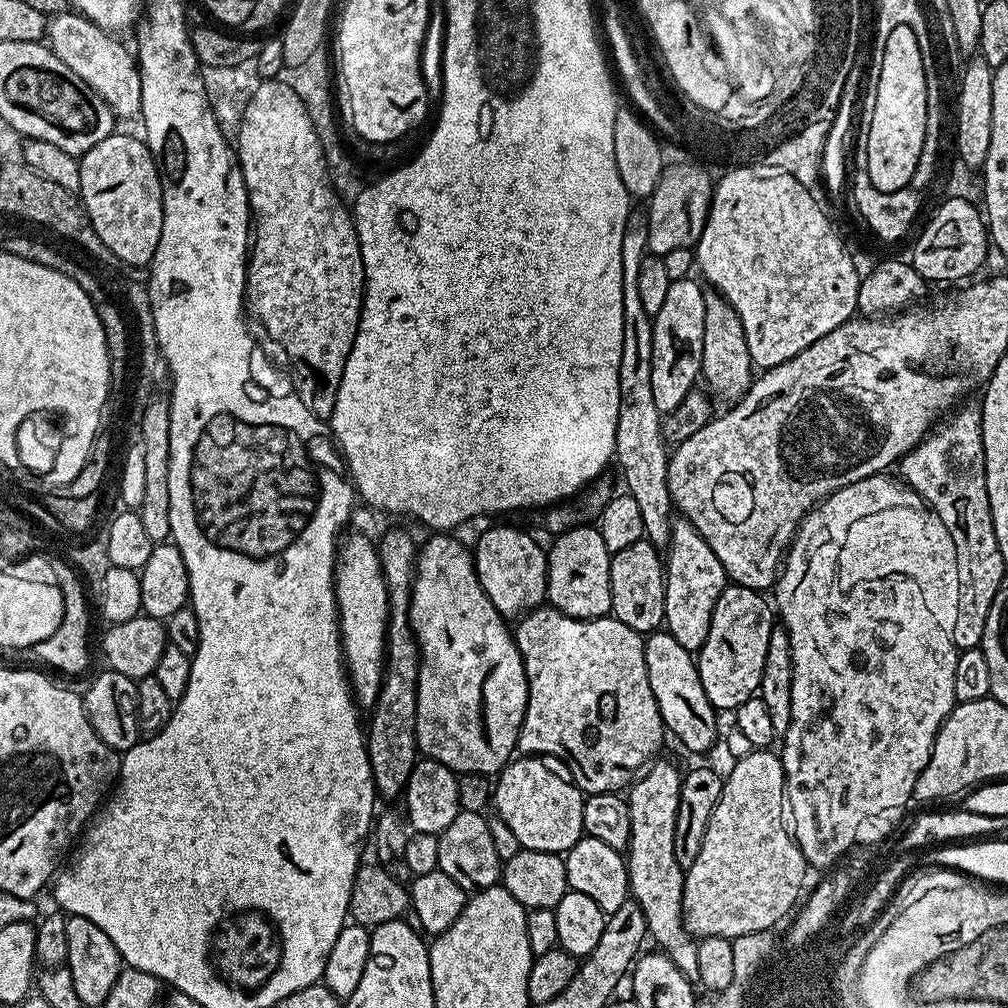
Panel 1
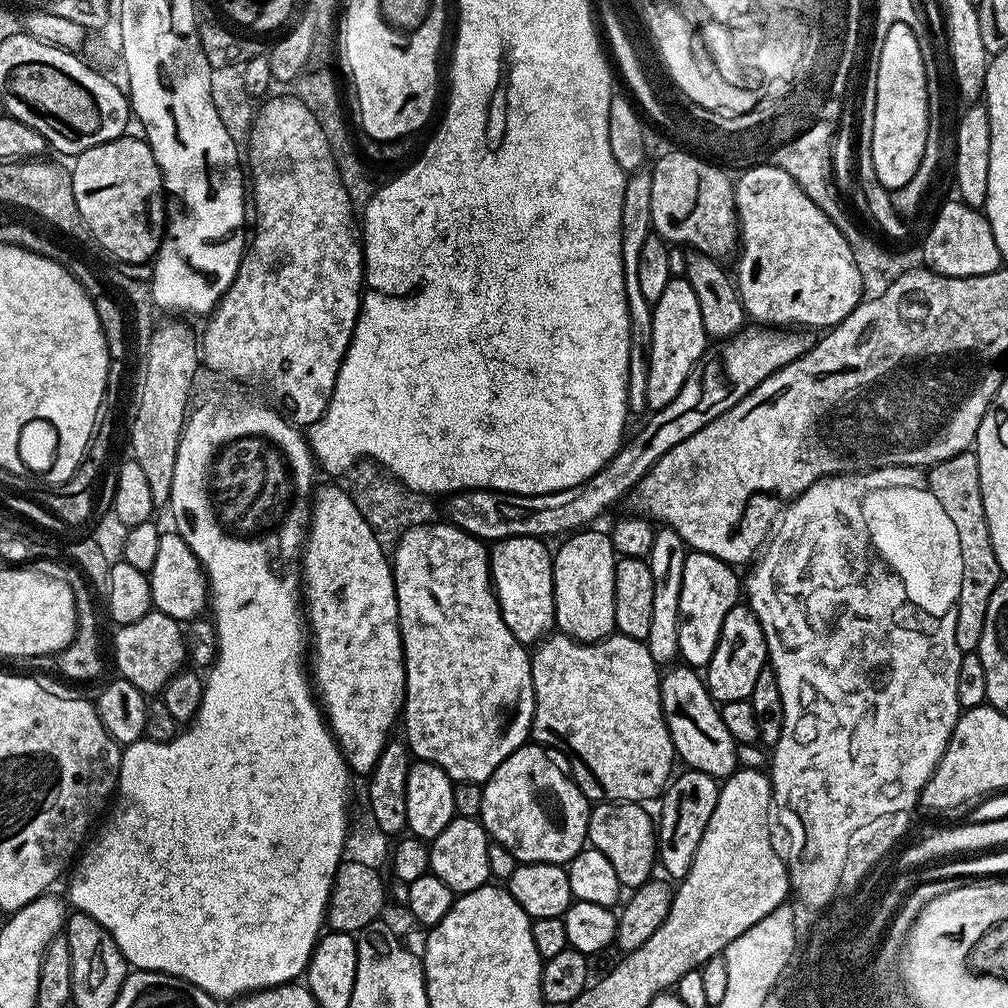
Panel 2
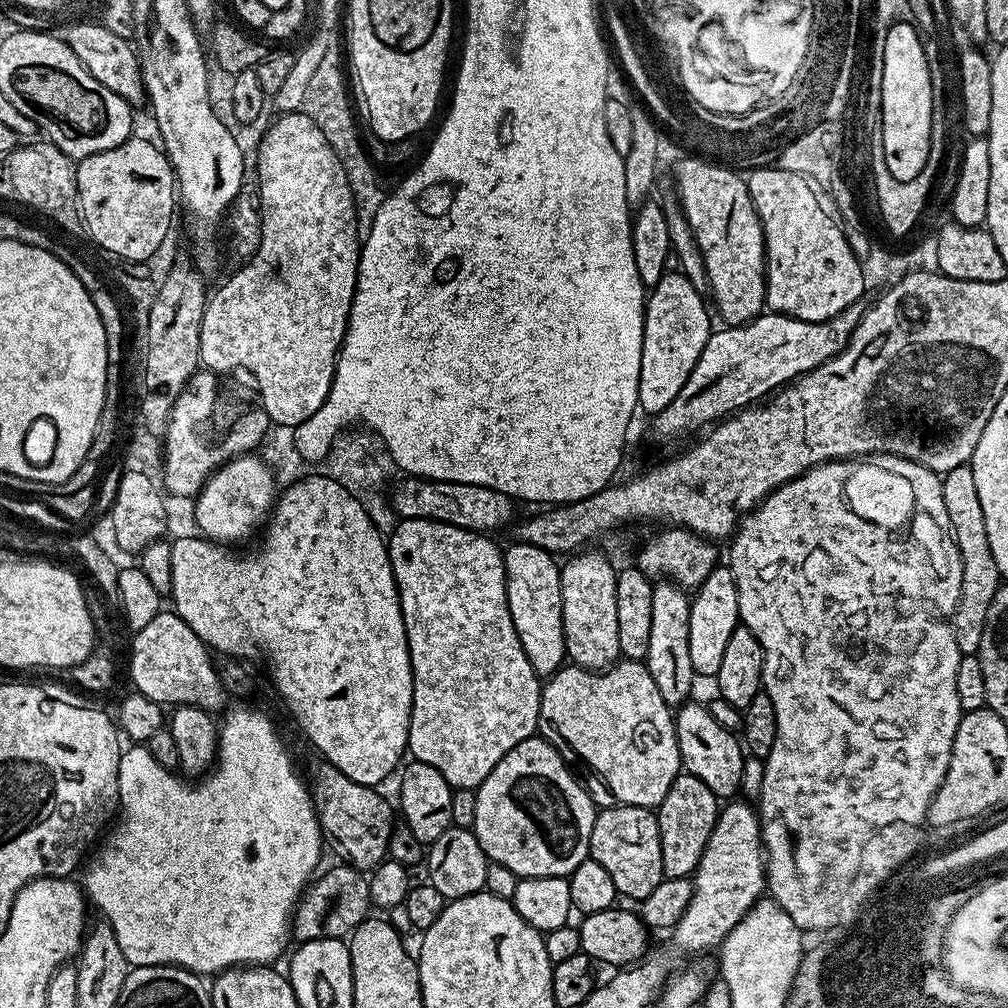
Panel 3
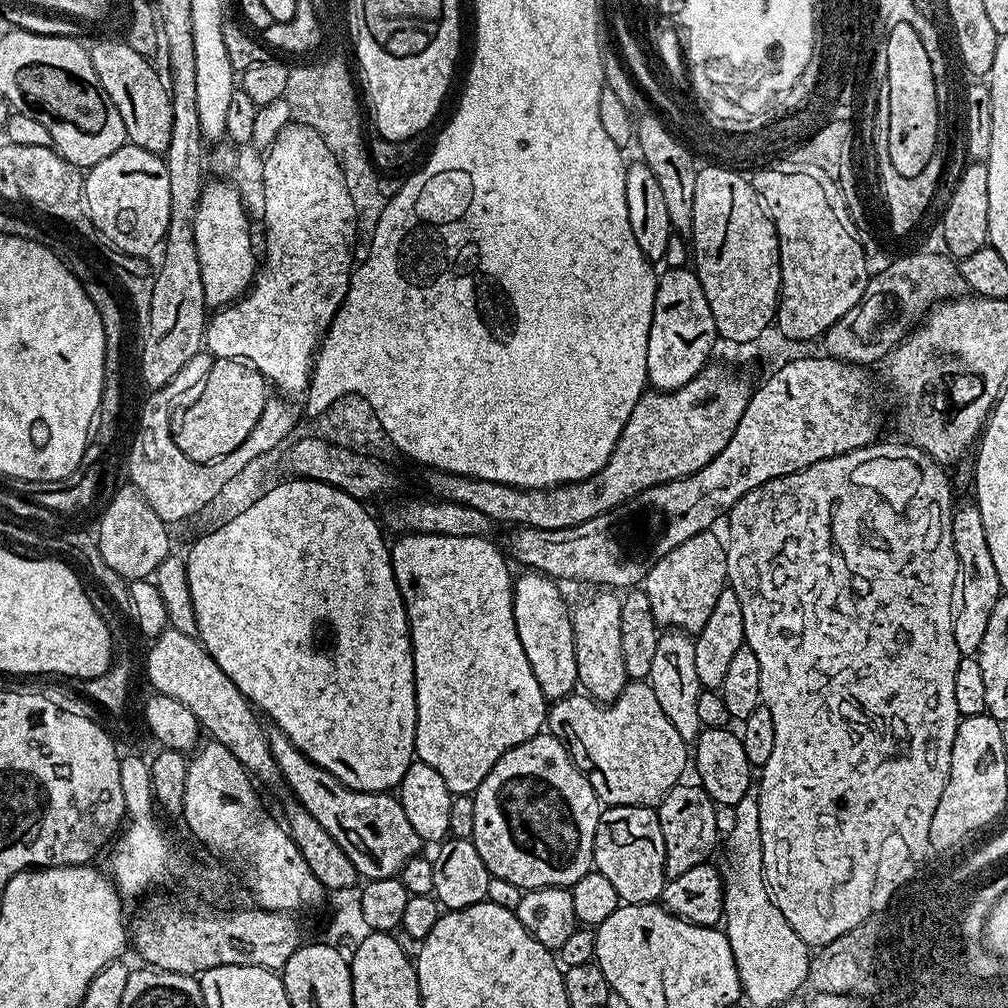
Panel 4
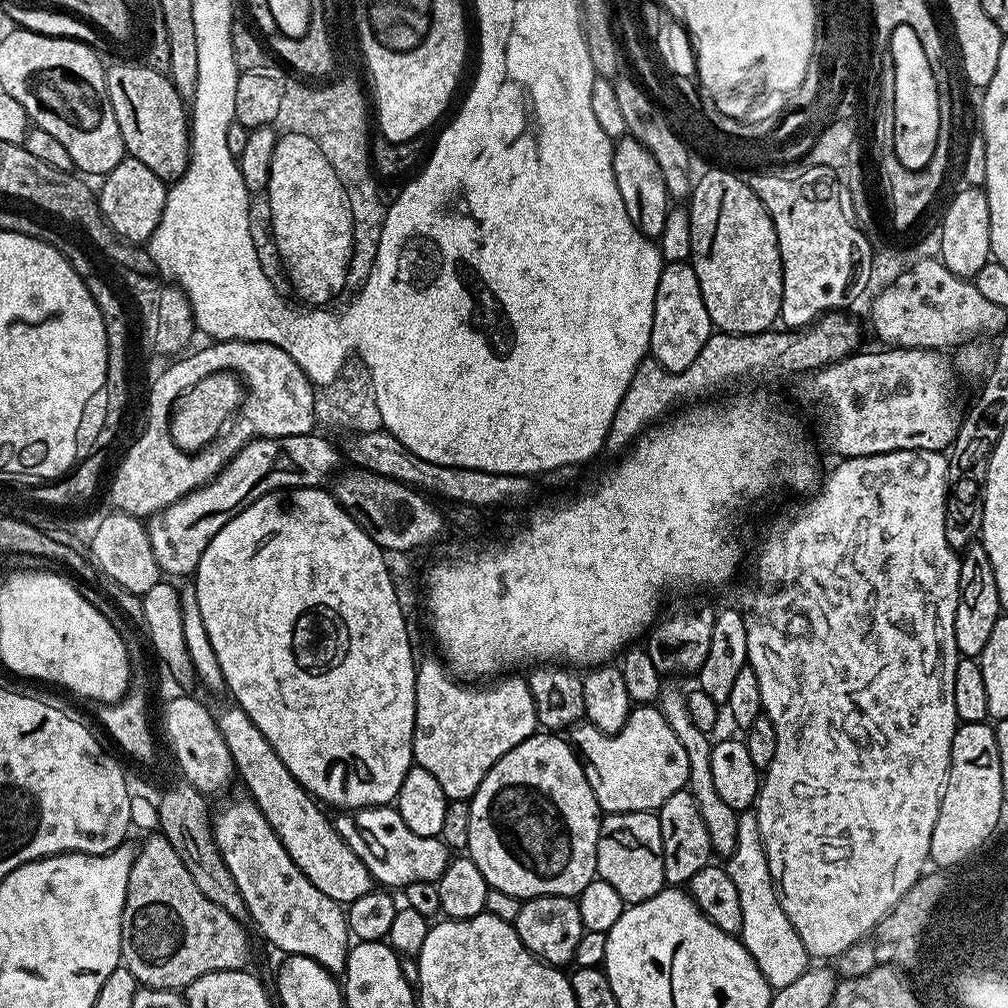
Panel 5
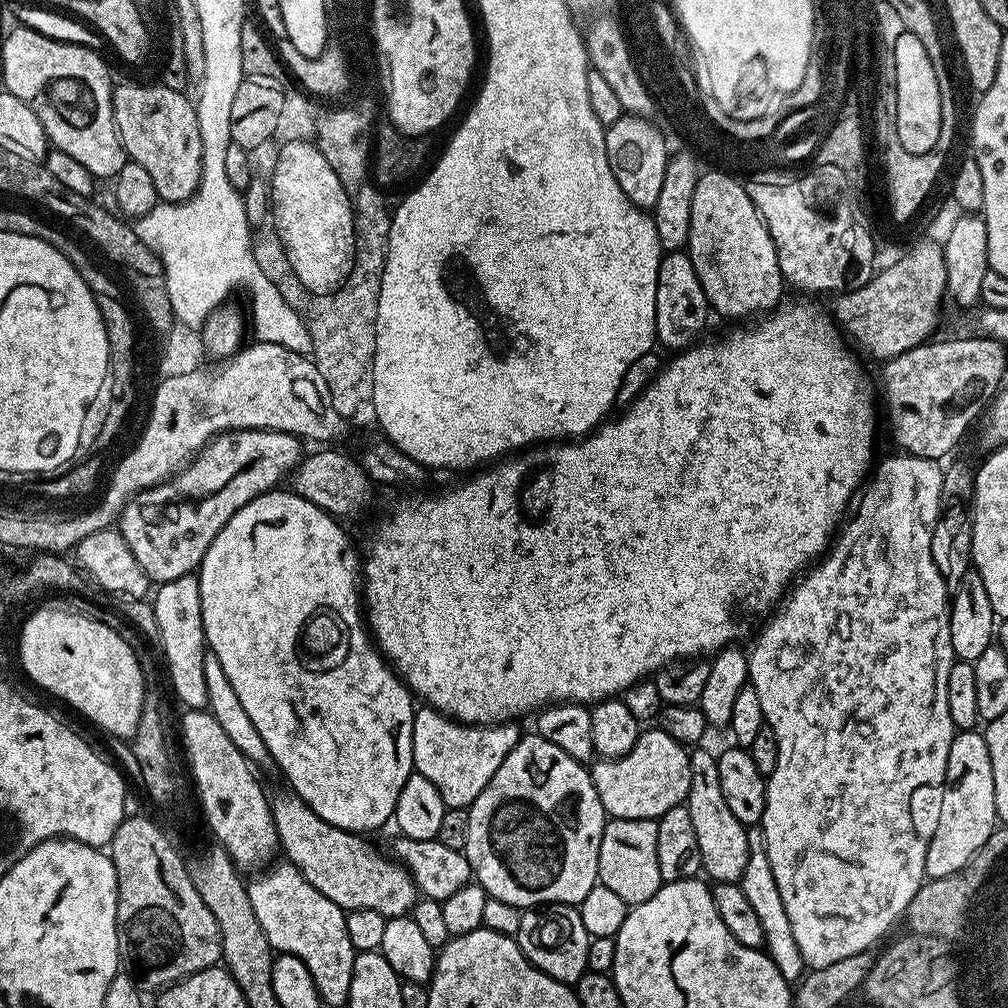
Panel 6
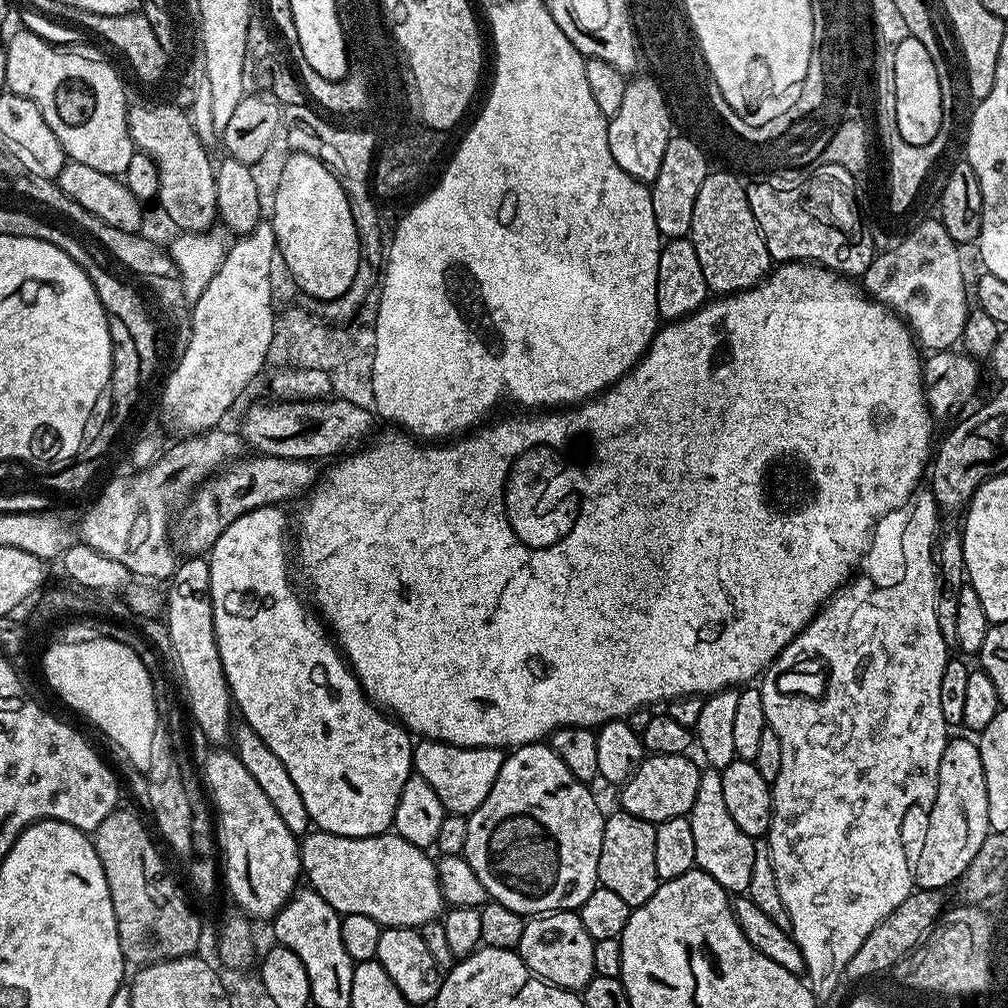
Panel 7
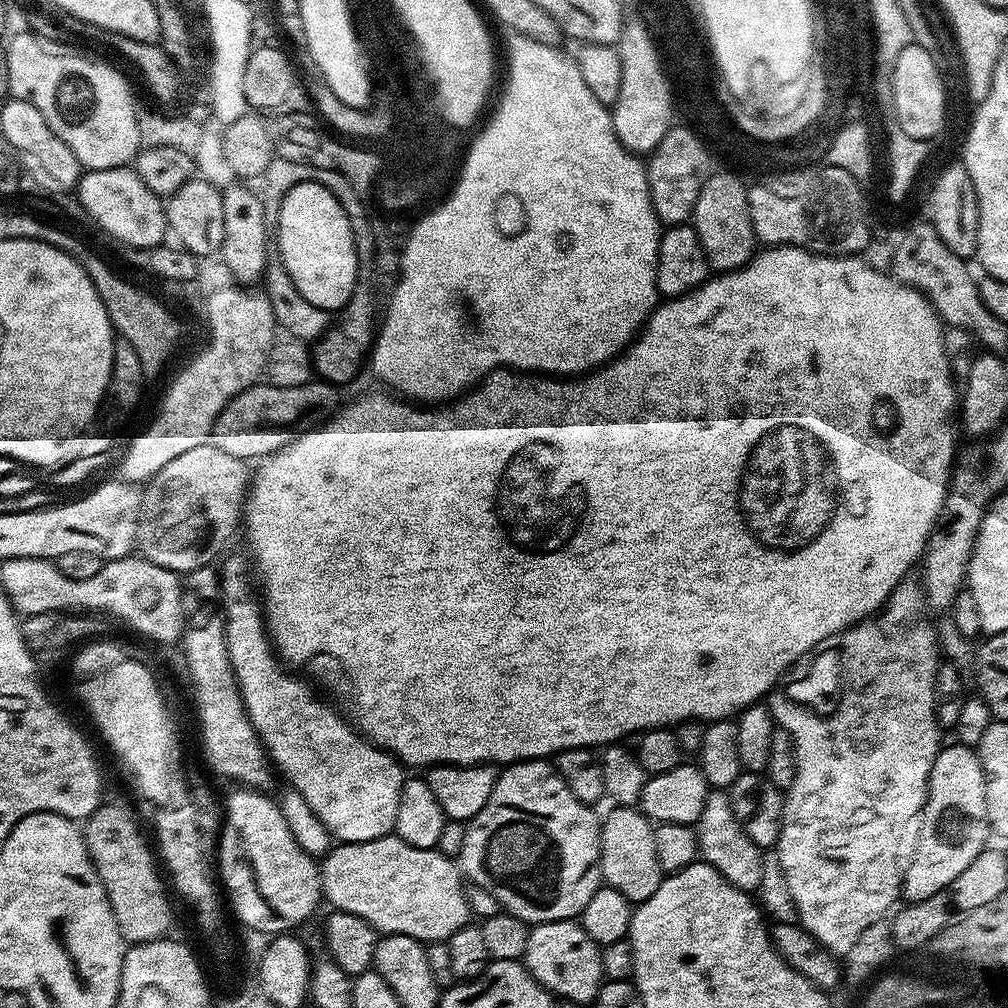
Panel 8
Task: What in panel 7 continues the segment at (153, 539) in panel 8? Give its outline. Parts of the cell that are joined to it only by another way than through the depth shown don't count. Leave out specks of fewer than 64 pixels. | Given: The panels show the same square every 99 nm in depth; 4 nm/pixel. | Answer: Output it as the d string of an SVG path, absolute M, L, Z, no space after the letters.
M261 454L231 461L223 470L209 476L196 490L191 503L179 509L170 528L171 547L185 557L211 553L214 542L218 542L226 526L242 518L242 514L265 506L284 506L287 500L296 500L300 495L301 499L311 492L318 479L315 466L311 459L295 460Z

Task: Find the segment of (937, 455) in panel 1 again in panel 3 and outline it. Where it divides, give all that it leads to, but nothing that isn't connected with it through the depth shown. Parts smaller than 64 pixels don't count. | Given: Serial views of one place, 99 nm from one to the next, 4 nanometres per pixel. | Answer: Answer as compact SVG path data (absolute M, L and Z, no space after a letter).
M968 464L958 466L943 473L942 483L946 514L950 518L952 534L964 564L960 601L951 617L954 642L958 642L961 656L975 656L980 651L982 630L986 626L986 610L990 610L990 602L994 602L994 594L1001 588L1002 581L998 562L994 562L994 554L990 554L990 538L986 534L986 518L982 518L982 502L978 502L974 470Z

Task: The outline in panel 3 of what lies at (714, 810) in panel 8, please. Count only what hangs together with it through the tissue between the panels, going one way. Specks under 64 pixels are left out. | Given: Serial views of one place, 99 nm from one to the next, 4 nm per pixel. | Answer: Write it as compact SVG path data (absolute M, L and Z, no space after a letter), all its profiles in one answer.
M656 582L652 586L650 602L650 650L647 666L658 694L669 706L689 703L692 683L698 680L694 666L690 666L690 610L689 595L685 589L671 582Z

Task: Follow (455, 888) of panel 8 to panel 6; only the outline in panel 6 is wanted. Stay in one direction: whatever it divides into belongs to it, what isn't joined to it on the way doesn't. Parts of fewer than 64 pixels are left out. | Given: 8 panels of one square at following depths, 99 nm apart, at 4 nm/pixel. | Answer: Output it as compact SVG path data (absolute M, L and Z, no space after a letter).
M283 790L277 796L271 797L272 817L276 823L276 833L280 839L278 848L285 852L287 863L293 864L297 870L310 882L310 886L317 888L330 902L345 910L378 910L378 914L389 918L394 916L406 916L411 913L412 905L418 899L418 889L412 880L411 874L401 863L391 855L383 856L372 844L367 844L363 835L347 832L338 826L330 826L306 802L301 796L291 790Z

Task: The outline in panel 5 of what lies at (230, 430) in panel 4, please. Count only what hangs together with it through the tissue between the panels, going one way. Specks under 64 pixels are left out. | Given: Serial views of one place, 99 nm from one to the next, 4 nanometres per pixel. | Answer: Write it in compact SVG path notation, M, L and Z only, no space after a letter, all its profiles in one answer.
M233 372L208 375L196 383L190 391L180 397L173 414L169 417L169 432L172 441L189 454L203 451L219 437L223 428L240 410L243 405L243 393L243 384Z

